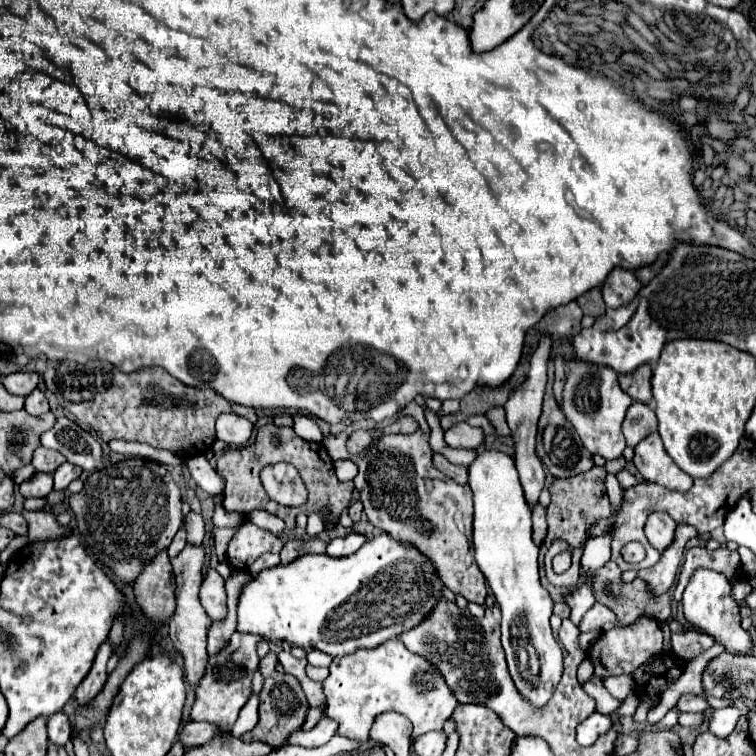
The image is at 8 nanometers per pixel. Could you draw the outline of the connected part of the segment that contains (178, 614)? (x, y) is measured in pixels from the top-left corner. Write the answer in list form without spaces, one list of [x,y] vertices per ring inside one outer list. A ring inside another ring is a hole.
[[[187,543],[185,549],[171,559],[173,563],[173,575],[175,575],[175,597],[177,597],[177,609],[173,613],[173,617],[169,619],[169,637],[175,645],[175,649],[181,653],[183,661],[185,661],[185,679],[187,683],[197,689],[199,681],[205,675],[207,669],[207,633],[211,627],[211,617],[207,615],[207,611],[203,611],[203,605],[199,601],[199,585],[203,581],[203,559],[205,559],[205,549],[203,545],[191,545]]]

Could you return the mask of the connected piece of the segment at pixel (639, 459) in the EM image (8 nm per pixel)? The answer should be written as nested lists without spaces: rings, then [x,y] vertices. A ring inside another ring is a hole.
[[[651,433],[635,445],[633,463],[645,481],[659,483],[673,491],[687,491],[693,485],[693,479],[667,455],[659,433]]]

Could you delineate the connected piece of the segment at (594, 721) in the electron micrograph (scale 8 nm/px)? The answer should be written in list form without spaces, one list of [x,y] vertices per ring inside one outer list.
[[[593,713],[589,715],[579,727],[577,727],[577,743],[583,747],[589,747],[597,741],[599,735],[603,735],[607,729],[611,727],[611,719],[609,715],[601,715],[601,713]]]

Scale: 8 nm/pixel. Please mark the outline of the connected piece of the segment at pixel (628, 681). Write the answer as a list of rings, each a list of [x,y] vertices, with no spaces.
[[[621,675],[621,677],[609,677],[603,681],[607,691],[615,697],[615,699],[625,699],[629,695],[635,693],[635,681],[631,679],[631,675]]]

